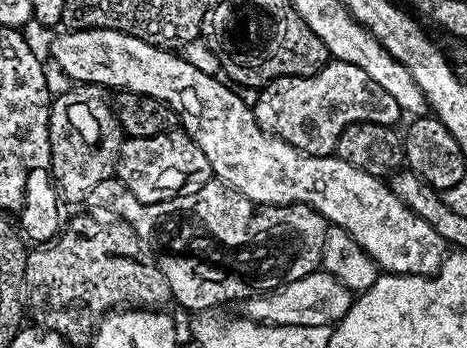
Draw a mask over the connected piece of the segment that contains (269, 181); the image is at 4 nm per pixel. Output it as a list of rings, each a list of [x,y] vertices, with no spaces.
[[[74,29],[64,31],[53,43],[52,57],[57,67],[69,77],[69,82],[99,85],[108,91],[141,93],[164,102],[178,121],[184,124],[181,125],[183,132],[192,137],[198,147],[202,147],[202,155],[210,159],[213,174],[225,185],[246,195],[246,199],[256,206],[308,205],[324,216],[325,222],[347,231],[385,274],[431,277],[440,270],[440,264],[446,256],[446,242],[442,235],[426,219],[420,218],[404,205],[402,199],[398,199],[381,178],[366,175],[358,171],[358,167],[350,167],[350,163],[338,156],[315,157],[295,149],[273,133],[265,133],[262,127],[258,127],[252,105],[244,102],[231,84],[225,83],[219,76],[198,71],[198,67],[194,67],[179,52],[159,49],[117,29]]]

